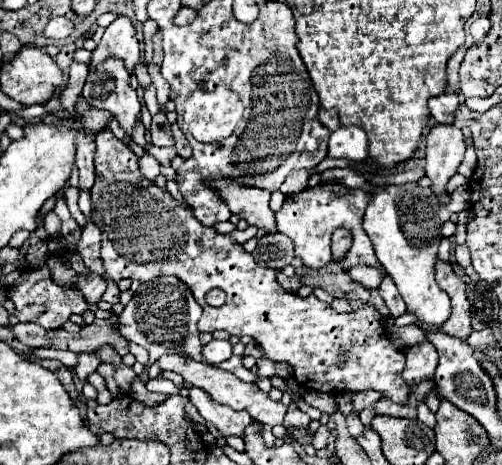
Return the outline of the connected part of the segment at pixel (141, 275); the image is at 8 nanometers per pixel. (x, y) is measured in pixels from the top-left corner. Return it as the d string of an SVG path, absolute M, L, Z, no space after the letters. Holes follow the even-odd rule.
M112 131L98 133L96 137L96 183L92 187L92 215L94 225L102 231L102 261L106 267L106 277L112 281L132 279L132 281L150 281L160 275L174 275L186 283L192 291L194 299L202 305L204 313L198 321L200 333L214 333L216 329L224 329L230 335L250 335L262 347L264 357L272 361L288 363L296 369L294 379L312 391L322 393L344 393L344 391L382 391L388 399L396 403L404 403L408 399L410 387L402 379L404 369L404 353L394 349L390 339L380 325L380 313L374 307L360 307L352 313L336 313L328 303L316 299L316 295L298 297L290 291L284 291L276 281L276 269L260 267L250 253L244 251L240 243L236 243L230 235L222 235L213 227L204 227L192 215L190 207L176 201L164 189L144 189L142 173L138 171L136 155L118 155L106 161L106 147L126 147L120 139L112 135ZM208 289L222 289L226 293L226 305L210 307L204 297Z

